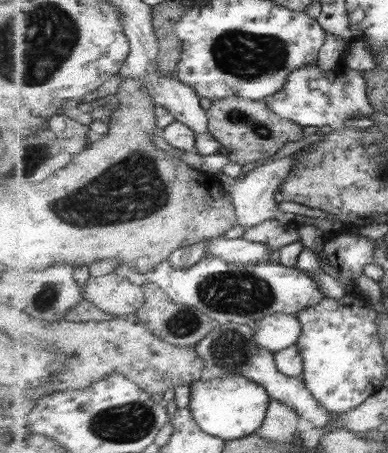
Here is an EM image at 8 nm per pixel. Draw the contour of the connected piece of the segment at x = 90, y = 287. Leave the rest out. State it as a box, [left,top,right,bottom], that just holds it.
[82,270,146,317]

